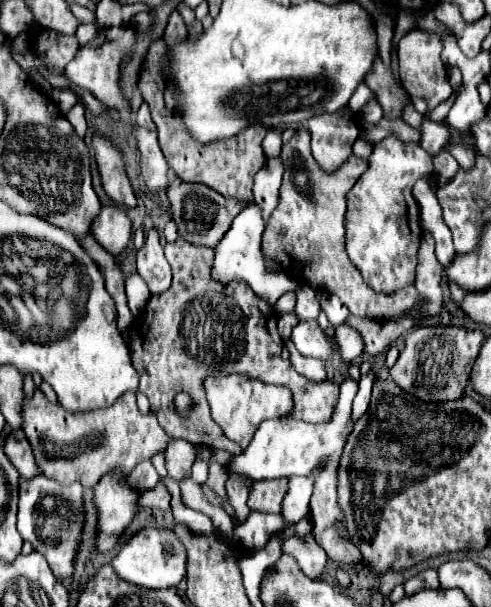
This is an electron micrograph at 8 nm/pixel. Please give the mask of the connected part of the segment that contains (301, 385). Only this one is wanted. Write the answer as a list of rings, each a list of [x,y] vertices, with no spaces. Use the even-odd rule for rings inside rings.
[[[178,238],[176,242],[166,242],[166,260],[172,266],[172,286],[164,294],[150,298],[144,316],[132,328],[130,356],[132,364],[140,376],[140,392],[148,396],[150,406],[168,436],[186,438],[196,446],[222,448],[230,454],[240,454],[242,450],[228,440],[220,426],[210,418],[204,378],[222,370],[224,374],[244,372],[248,376],[260,378],[266,384],[280,384],[294,394],[294,412],[290,418],[304,422],[328,422],[332,410],[336,408],[336,398],[340,396],[340,386],[332,380],[310,382],[298,374],[290,362],[282,360],[278,350],[284,342],[276,330],[276,312],[272,306],[260,298],[248,284],[230,282],[220,284],[210,278],[210,266],[198,262],[204,260],[204,246],[188,244]],[[182,324],[186,324],[186,352],[182,338]],[[178,392],[188,392],[194,400],[190,416],[182,418],[174,410],[174,396]]]

